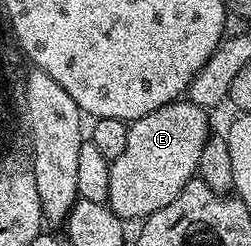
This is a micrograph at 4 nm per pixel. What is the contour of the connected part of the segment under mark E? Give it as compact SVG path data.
M180 98L145 114L145 118L130 121L129 138L125 141L125 150L109 164L109 190L106 203L124 222L142 222L157 210L169 206L177 194L189 181L196 179L201 162L201 150L205 146L209 129L207 129L208 109L198 108L186 98Z

